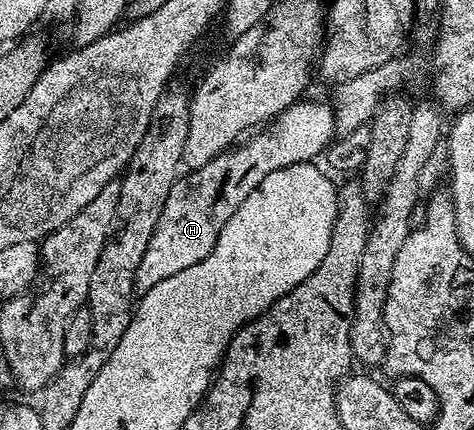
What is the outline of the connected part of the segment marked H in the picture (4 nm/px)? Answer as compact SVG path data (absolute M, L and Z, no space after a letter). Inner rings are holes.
M304 100L290 105L260 130L254 131L248 137L250 140L246 144L241 142L230 147L202 168L186 171L174 182L167 196L167 202L163 205L162 213L159 214L159 220L155 223L151 240L147 243L143 258L139 261L139 268L135 270L133 283L138 293L144 294L147 290L151 290L151 286L159 286L163 278L175 278L179 270L187 270L203 262L203 258L207 258L217 244L219 234L223 226L227 226L231 214L235 214L235 210L243 206L243 202L258 188L263 178L267 178L267 174L275 170L283 170L292 164L307 164L316 161L318 159L316 156L321 150L324 147L325 150L332 143L330 140L336 133L336 113L333 106L327 102L323 104L317 100Z

